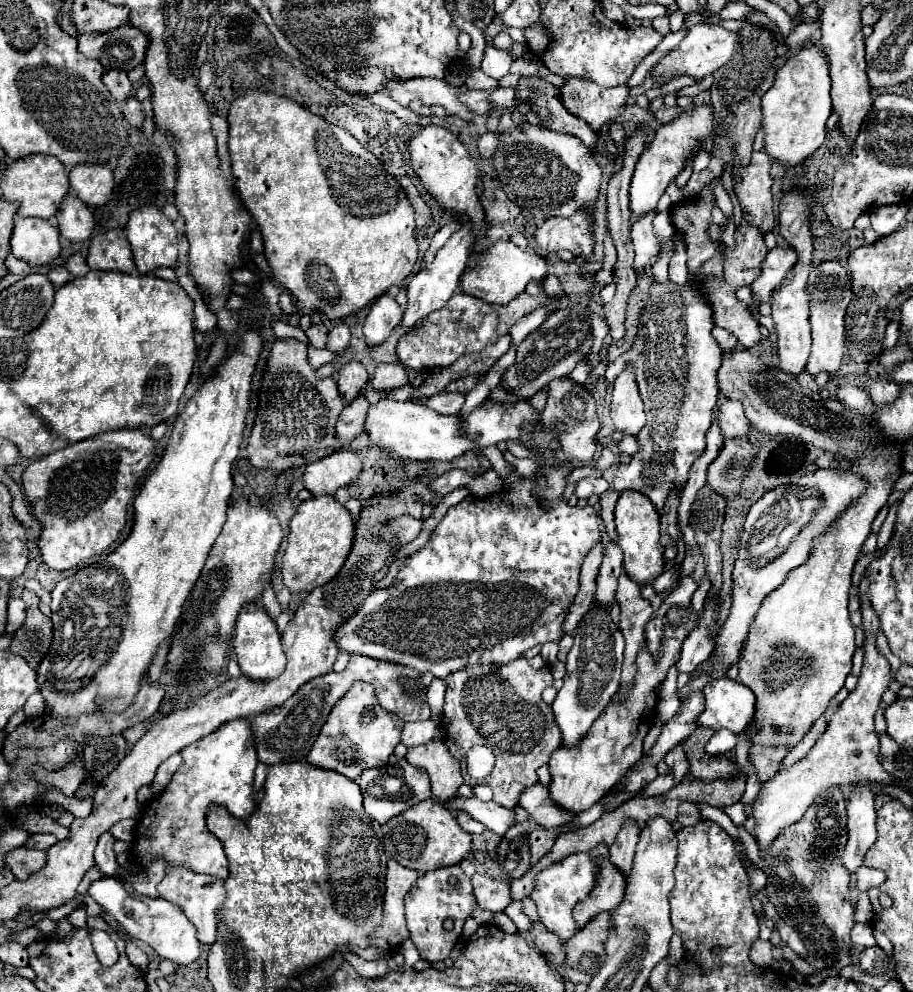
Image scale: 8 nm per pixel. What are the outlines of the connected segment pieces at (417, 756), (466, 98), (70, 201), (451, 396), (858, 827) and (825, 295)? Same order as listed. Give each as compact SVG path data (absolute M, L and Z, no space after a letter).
M432 739L424 745L410 747L406 753L410 765L426 769L432 781L432 795L440 801L448 801L456 795L458 787L464 783L460 775L460 763L450 755L444 741Z
M484 89L484 91L464 91L460 95L460 101L472 111L472 113L478 113L478 115L488 115L492 105L490 105L490 93L492 89Z
M74 191L66 195L56 213L60 235L68 241L86 241L94 229L94 217L88 205L76 197Z
M442 391L442 393L436 393L436 395L428 397L426 405L440 415L456 415L462 409L464 397L466 397L464 393L446 393L446 391Z
M862 785L852 787L848 801L848 843L842 865L852 875L862 867L868 847L876 841L876 809L874 793Z
M822 263L820 267L814 267L808 279L808 297L810 297L810 325L812 325L812 351L806 365L806 371L810 375L828 373L828 377L834 377L840 371L842 359L844 359L844 313L852 299L850 291L850 275L846 267L840 263Z

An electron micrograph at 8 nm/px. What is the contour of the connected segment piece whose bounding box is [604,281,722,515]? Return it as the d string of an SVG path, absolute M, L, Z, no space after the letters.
M670 281L666 283L652 283L648 305L642 309L642 315L638 319L638 333L634 339L634 345L614 363L608 363L606 369L606 381L612 383L618 377L618 373L624 369L626 361L636 361L636 383L640 389L640 397L644 401L644 413L648 417L642 431L636 435L638 441L638 453L632 455L632 461L626 465L620 465L614 475L612 489L616 491L638 491L646 495L656 511L664 513L664 503L670 493L682 491L682 487L688 481L688 471L692 463L702 455L702 449L706 449L706 431L712 425L712 409L718 403L718 385L716 385L716 371L720 367L722 349L718 347L716 339L710 335L710 329L714 327L712 321L712 309L702 299L696 287L692 285L674 285Z

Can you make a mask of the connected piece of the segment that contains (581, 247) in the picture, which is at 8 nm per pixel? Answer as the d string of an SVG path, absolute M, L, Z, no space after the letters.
M550 217L536 231L534 239L540 249L560 251L568 249L574 257L588 257L592 253L592 221L572 217Z

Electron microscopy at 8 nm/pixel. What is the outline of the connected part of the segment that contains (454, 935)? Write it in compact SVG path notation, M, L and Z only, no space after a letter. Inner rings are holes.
M452 865L450 869L434 869L430 873L420 875L414 883L414 889L406 895L406 921L410 939L420 951L420 957L426 961L444 961L450 957L452 947L456 945L458 937L462 935L462 925L468 917L472 917L472 909L476 907L476 897L472 891L470 877L458 867ZM450 877L458 879L458 885L450 885Z

